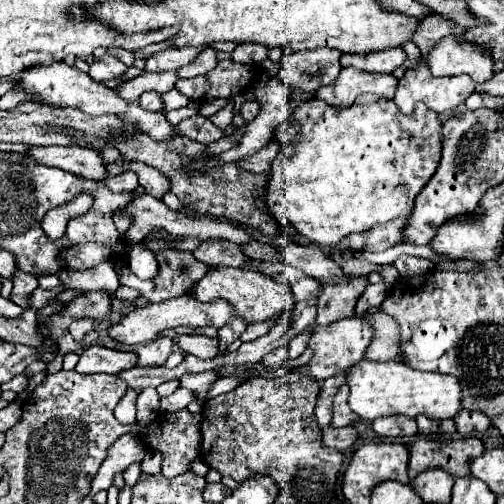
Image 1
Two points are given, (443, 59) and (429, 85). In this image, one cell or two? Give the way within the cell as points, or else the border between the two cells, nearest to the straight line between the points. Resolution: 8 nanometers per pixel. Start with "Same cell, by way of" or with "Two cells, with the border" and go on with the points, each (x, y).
Two cells, with the border (423, 60), (425, 66), (428, 66), (429, 70), (431, 70), (431, 72), (435, 76), (456, 76), (468, 74), (477, 84)

